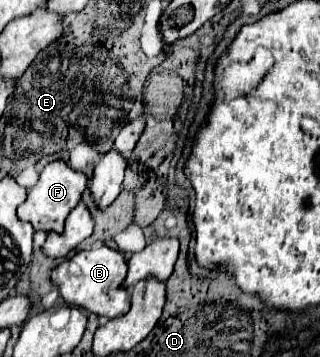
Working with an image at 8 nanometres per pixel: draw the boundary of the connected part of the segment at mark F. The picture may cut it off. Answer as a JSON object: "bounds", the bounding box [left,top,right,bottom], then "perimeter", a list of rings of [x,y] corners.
{"bounds":[17,159,89,233],"perimeter":[[[63,159],[51,161],[51,163],[41,171],[41,177],[39,177],[37,185],[29,191],[27,201],[25,201],[23,205],[19,205],[17,215],[21,217],[21,221],[29,221],[35,229],[61,233],[69,211],[81,201],[81,195],[83,195],[83,191],[85,191],[85,187],[87,187],[87,181],[89,181],[89,179],[87,179],[83,173],[71,169]]]}

